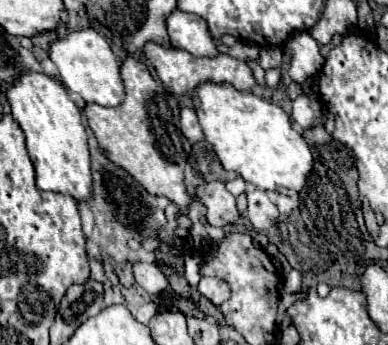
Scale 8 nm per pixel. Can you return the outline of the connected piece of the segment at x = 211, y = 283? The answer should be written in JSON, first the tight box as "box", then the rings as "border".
{"box":[198,276,230,306],"border":[[[204,276],[198,284],[198,292],[202,296],[206,296],[216,306],[220,306],[222,302],[226,302],[230,298],[230,286],[220,278],[206,278]]]}

